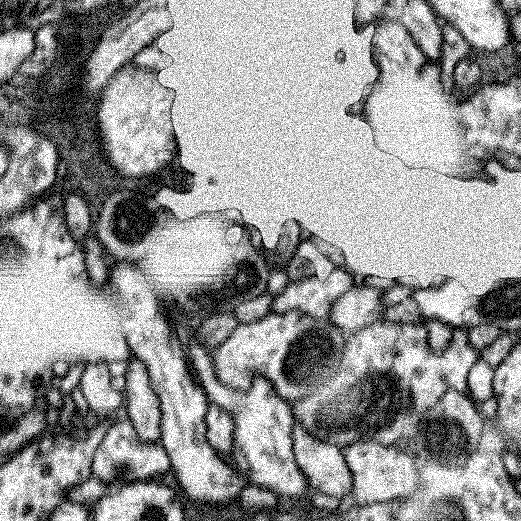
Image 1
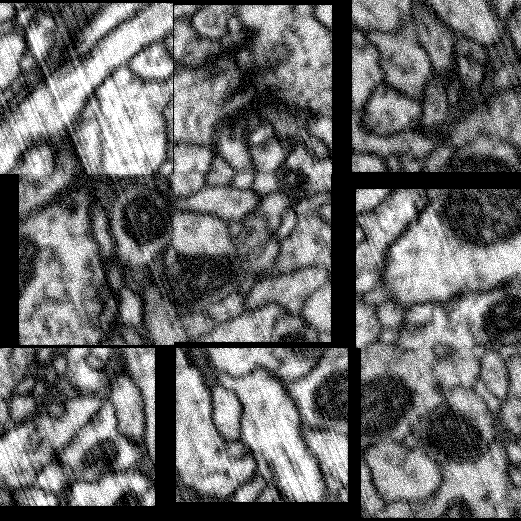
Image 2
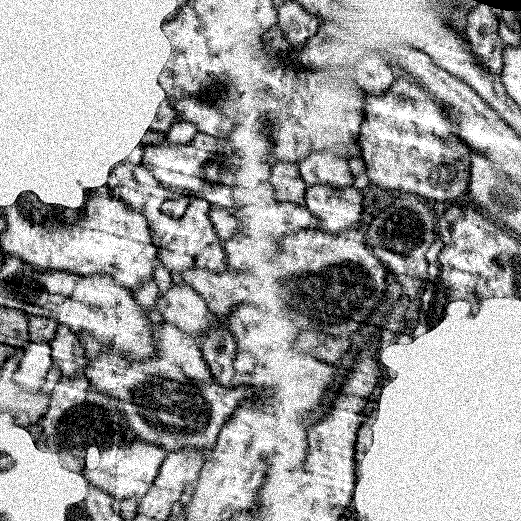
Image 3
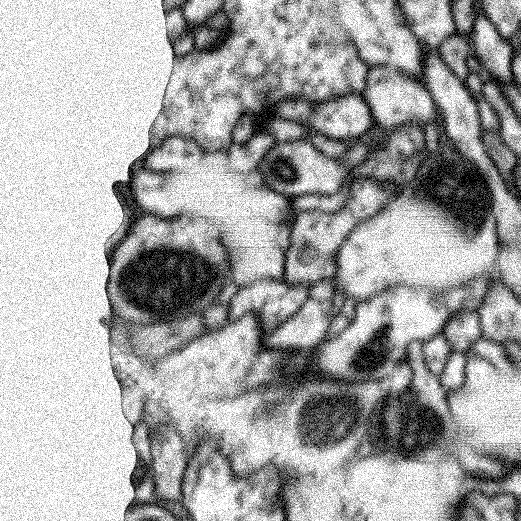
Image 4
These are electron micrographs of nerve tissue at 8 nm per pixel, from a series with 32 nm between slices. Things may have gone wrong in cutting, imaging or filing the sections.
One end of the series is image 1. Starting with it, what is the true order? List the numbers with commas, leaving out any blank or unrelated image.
1, 2, 3, 4

